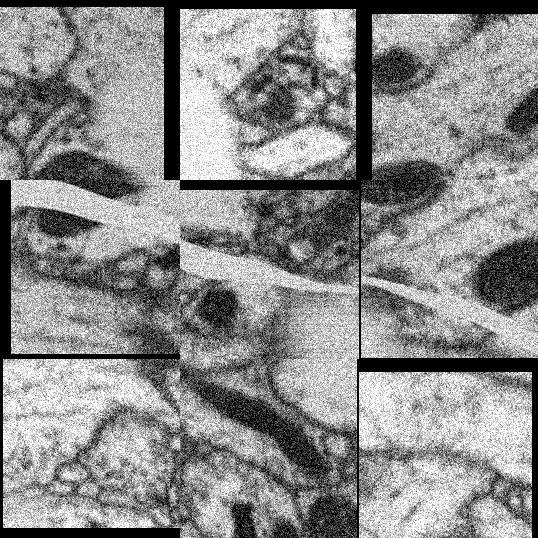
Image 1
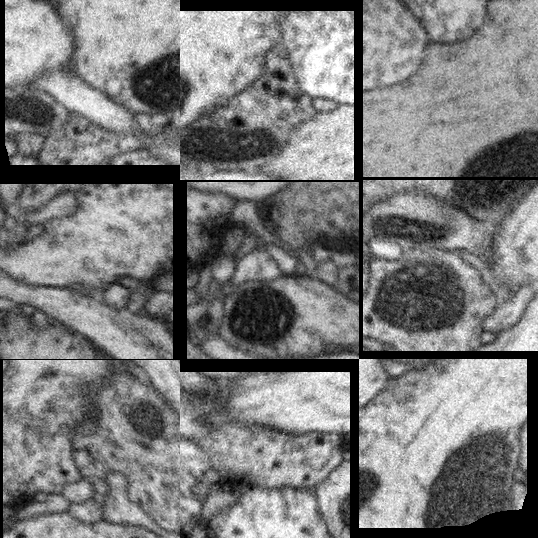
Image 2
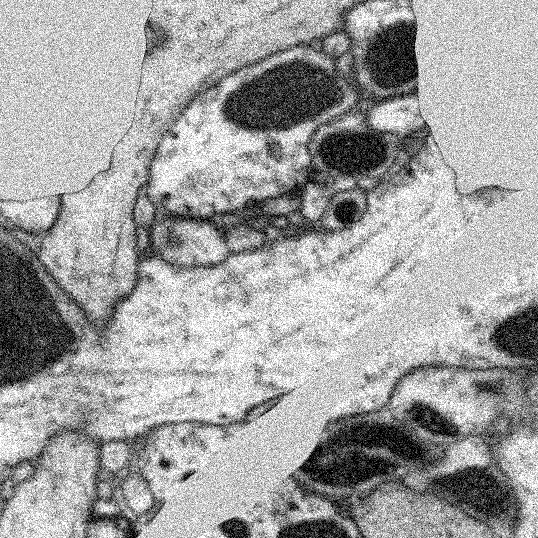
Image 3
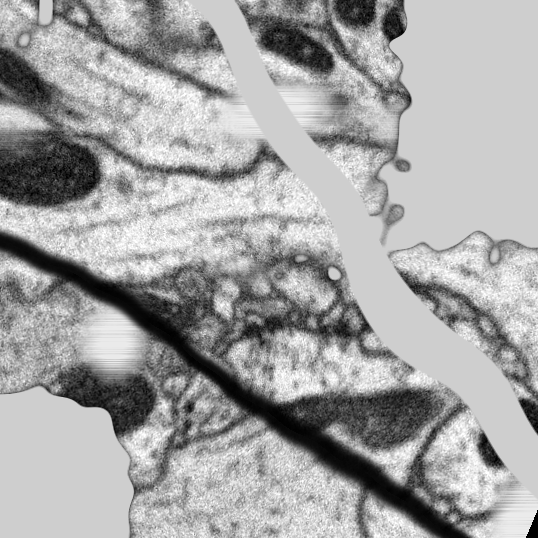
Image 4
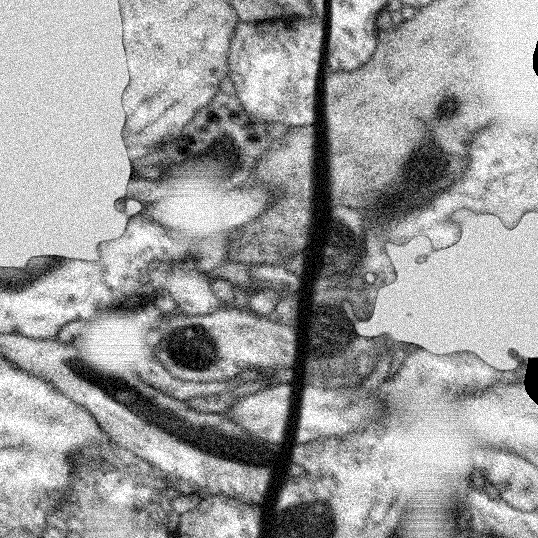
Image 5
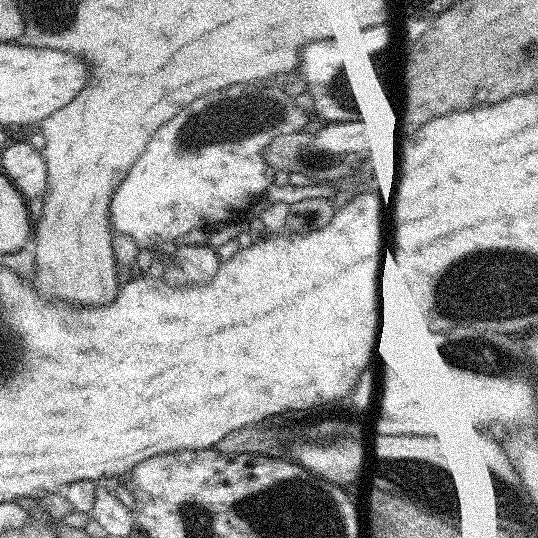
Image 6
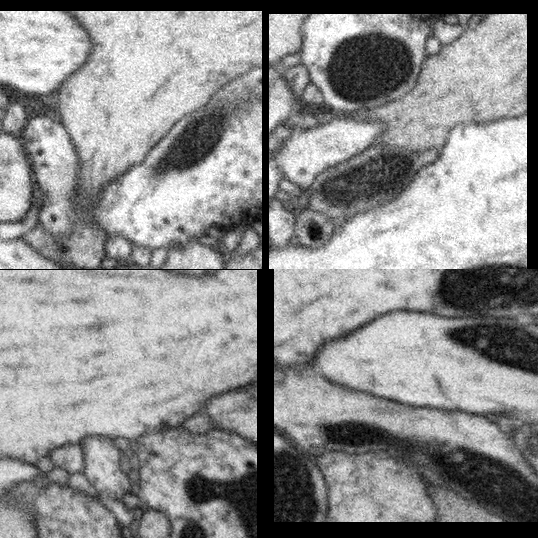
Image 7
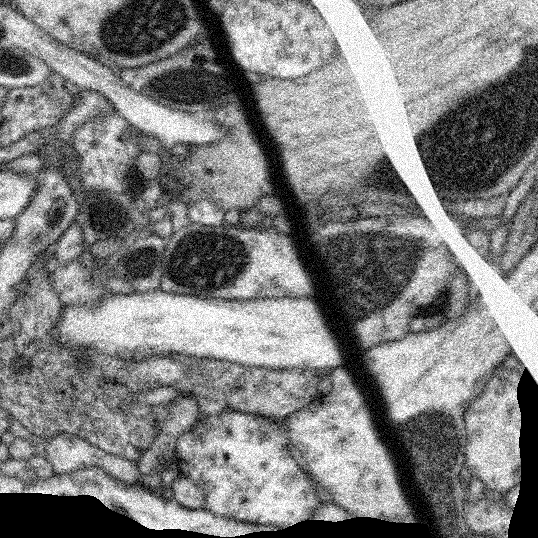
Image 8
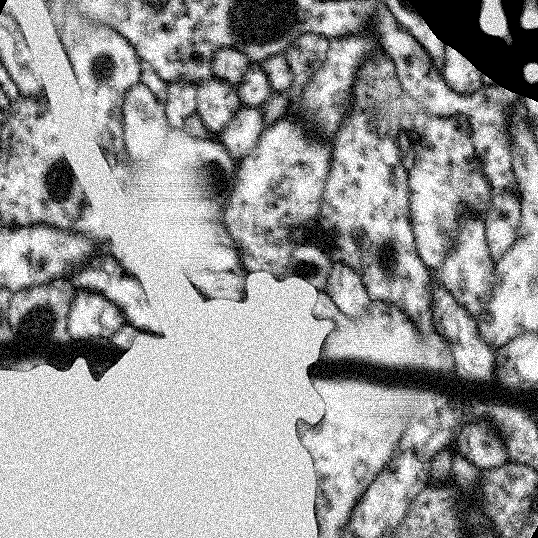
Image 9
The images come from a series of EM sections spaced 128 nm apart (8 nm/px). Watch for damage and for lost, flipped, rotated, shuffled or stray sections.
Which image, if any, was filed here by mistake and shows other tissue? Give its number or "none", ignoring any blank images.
9

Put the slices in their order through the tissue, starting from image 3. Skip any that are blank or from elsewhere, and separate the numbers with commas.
3, 6, 7, 4, 1, 5, 2, 8

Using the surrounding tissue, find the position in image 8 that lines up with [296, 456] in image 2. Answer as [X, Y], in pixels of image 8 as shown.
[266, 385]

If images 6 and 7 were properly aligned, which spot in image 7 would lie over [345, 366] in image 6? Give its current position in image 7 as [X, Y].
[351, 326]

